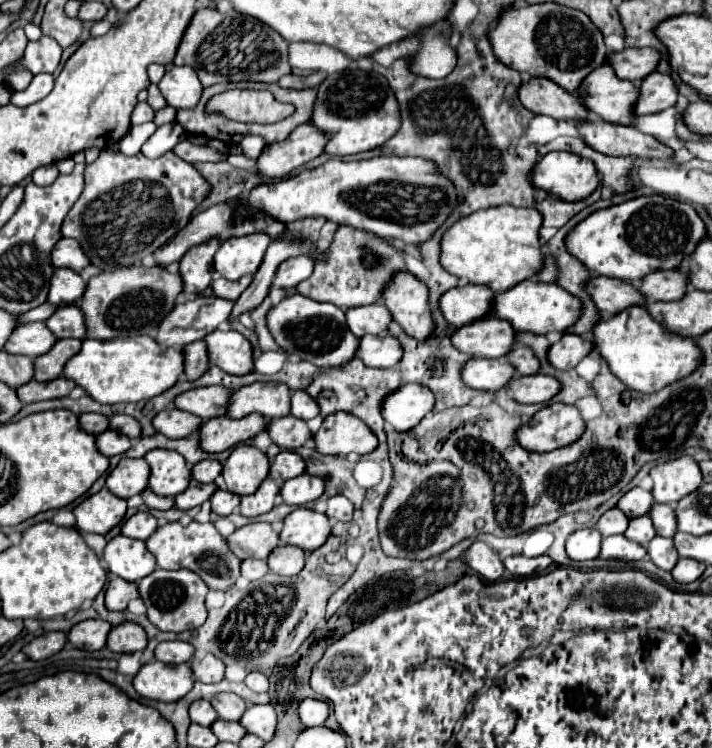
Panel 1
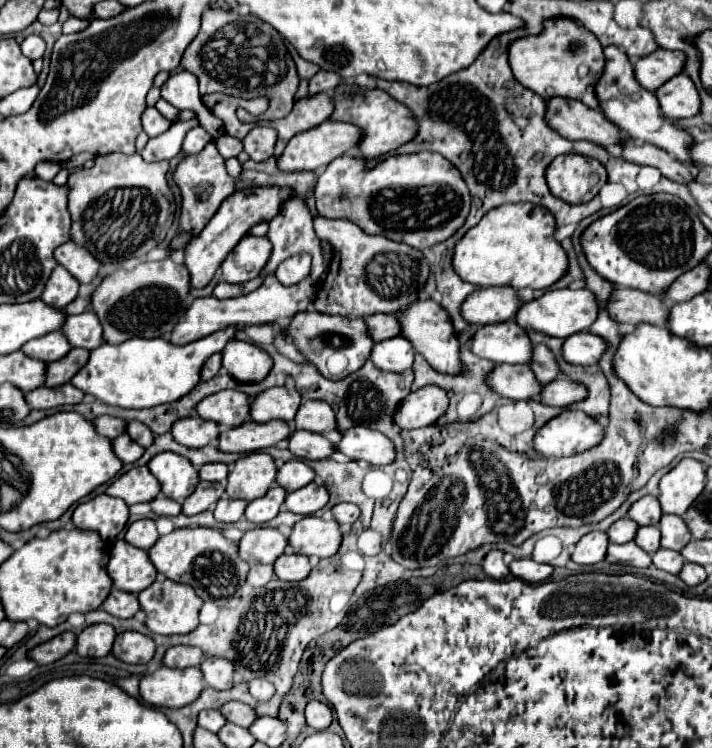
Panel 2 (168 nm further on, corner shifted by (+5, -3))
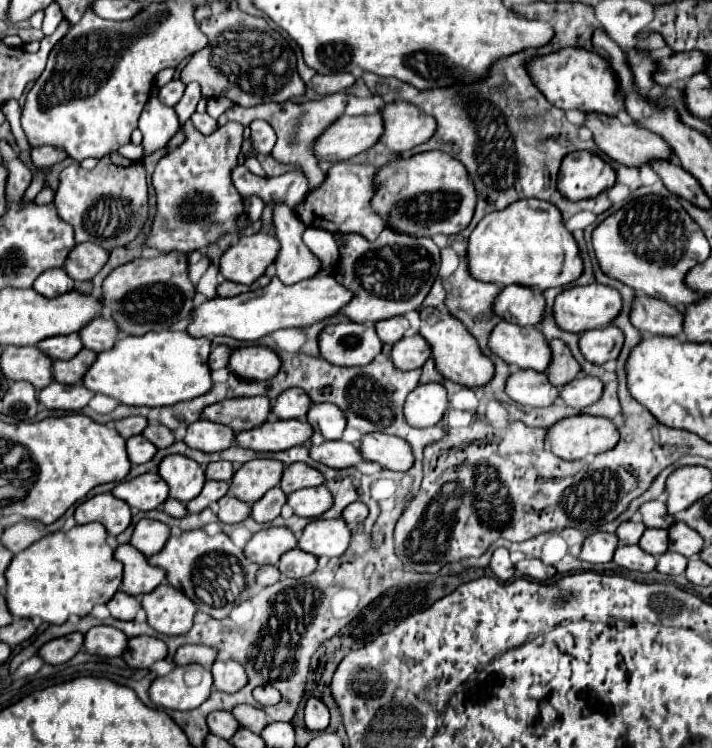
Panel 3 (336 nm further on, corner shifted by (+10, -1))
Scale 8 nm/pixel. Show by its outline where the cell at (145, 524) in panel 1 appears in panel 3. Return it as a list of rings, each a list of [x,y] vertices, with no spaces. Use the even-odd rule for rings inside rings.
[[[144,518],[136,524],[130,544],[138,548],[146,558],[150,558],[164,548],[168,538],[170,538],[170,528],[166,524]]]

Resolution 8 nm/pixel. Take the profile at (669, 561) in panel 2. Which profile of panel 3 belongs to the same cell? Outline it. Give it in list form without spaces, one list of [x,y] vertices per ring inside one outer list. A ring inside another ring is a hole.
[[[664,552],[658,556],[656,570],[662,574],[682,574],[686,570],[688,560],[684,556],[676,556],[676,552]]]

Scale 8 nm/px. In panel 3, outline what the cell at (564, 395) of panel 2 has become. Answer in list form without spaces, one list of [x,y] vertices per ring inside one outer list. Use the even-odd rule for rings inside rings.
[[[580,376],[572,382],[568,382],[562,390],[560,390],[560,398],[576,408],[576,410],[584,410],[590,404],[596,404],[596,400],[600,400],[604,390],[604,384],[598,378],[592,376]]]

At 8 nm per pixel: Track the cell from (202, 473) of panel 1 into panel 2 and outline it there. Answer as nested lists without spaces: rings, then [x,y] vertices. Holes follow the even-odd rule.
[[[205,464],[199,468],[199,478],[201,480],[215,480],[215,482],[225,482],[229,474],[227,464]]]

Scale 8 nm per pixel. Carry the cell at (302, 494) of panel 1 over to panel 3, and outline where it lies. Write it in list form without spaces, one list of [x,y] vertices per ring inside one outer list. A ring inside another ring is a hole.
[[[320,486],[320,488],[304,488],[300,492],[292,492],[288,496],[288,504],[292,506],[296,516],[320,518],[326,510],[332,508],[334,500],[328,488]]]

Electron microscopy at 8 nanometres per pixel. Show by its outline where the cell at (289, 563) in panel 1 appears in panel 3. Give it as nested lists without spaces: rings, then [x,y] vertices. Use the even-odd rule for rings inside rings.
[[[294,548],[290,552],[286,552],[280,558],[280,572],[288,578],[304,578],[308,574],[312,574],[318,566],[318,558],[312,554],[302,552],[300,548]]]

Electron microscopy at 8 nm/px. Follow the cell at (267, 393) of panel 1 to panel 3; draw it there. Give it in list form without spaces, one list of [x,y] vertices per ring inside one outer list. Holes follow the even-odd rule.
[[[290,388],[288,392],[282,392],[272,410],[278,418],[290,420],[290,418],[304,418],[312,406],[312,400],[308,400],[308,394],[300,388]]]

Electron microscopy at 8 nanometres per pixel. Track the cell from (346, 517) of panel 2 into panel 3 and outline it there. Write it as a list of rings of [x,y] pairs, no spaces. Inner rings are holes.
[[[352,502],[350,506],[346,506],[346,510],[342,512],[342,518],[348,524],[358,524],[368,516],[368,506],[364,502]]]

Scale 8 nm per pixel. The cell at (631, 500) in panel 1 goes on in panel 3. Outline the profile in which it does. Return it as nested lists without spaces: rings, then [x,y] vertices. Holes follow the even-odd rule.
[[[658,500],[646,502],[640,508],[640,514],[642,514],[642,520],[648,528],[670,528],[676,522],[676,516],[668,514],[666,504],[662,504]]]

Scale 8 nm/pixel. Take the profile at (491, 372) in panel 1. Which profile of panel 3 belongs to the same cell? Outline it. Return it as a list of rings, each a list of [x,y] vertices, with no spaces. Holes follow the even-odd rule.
[[[518,370],[508,378],[506,394],[522,406],[552,406],[560,396],[558,388],[550,384],[546,374],[536,370]]]

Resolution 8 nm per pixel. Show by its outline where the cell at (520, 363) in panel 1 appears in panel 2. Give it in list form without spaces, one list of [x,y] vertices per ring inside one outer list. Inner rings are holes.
[[[535,344],[533,346],[533,356],[531,356],[531,362],[529,362],[533,374],[537,376],[537,380],[541,384],[545,382],[551,382],[559,370],[557,370],[557,362],[553,358],[553,354],[549,352],[549,348],[545,344]]]

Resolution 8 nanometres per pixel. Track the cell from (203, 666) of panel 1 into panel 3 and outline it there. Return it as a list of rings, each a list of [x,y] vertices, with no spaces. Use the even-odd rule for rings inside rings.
[[[216,660],[212,664],[212,676],[214,676],[214,688],[220,692],[238,692],[248,684],[246,670],[236,660]]]

